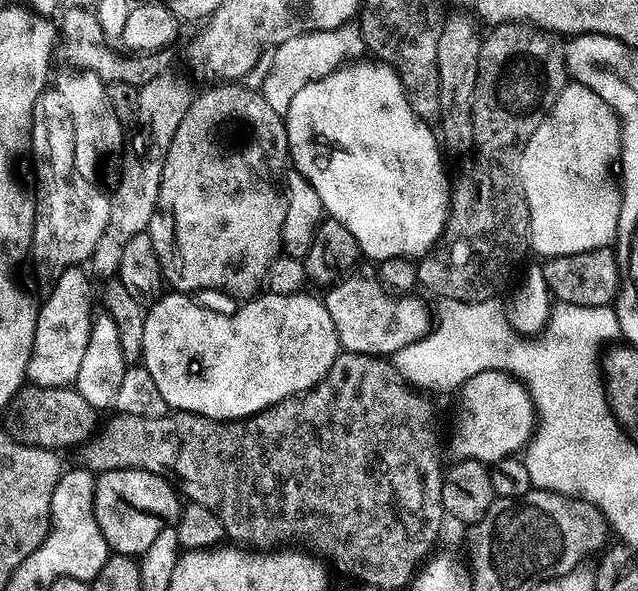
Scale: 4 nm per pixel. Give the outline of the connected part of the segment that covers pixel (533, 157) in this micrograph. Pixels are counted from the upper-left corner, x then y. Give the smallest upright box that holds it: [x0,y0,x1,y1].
[515,83,622,259]

